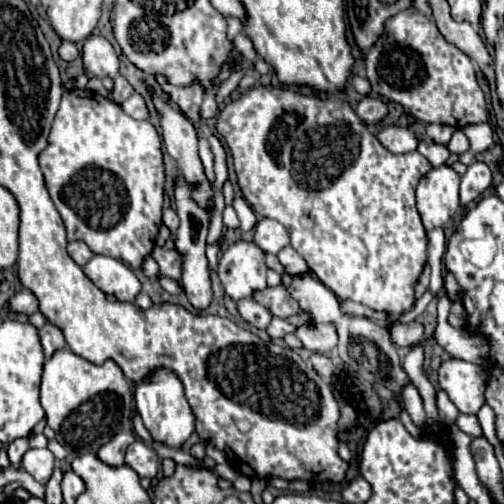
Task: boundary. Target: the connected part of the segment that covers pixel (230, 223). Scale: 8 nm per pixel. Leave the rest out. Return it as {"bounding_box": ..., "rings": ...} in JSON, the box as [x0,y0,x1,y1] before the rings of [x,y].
{"bounding_box":[223,205,240,229],"rings":[[[228,205],[225,206],[225,209],[223,211],[223,223],[224,226],[228,228],[232,229],[239,228],[240,221],[233,206],[228,206]]]}

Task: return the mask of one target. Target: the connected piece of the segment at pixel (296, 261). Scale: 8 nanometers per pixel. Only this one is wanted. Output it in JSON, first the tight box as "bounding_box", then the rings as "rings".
{"bounding_box":[278,246,308,276],"rings":[[[292,246],[282,248],[282,250],[278,252],[278,260],[282,262],[282,266],[284,266],[284,270],[286,270],[288,274],[298,276],[298,274],[304,274],[304,272],[308,270],[304,258],[302,258],[302,256],[292,248]]]}

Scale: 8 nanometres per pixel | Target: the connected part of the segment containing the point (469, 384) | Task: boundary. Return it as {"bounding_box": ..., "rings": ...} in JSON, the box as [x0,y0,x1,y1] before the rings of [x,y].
{"bounding_box":[438,358,486,414],"rings":[[[450,358],[440,364],[438,384],[462,414],[476,414],[484,404],[486,378],[480,366]]]}

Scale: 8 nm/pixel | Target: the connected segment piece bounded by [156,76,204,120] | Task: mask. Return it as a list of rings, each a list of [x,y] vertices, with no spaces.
[[[156,76],[156,82],[160,84],[168,100],[176,104],[186,118],[200,120],[200,104],[204,100],[204,86],[200,82],[192,82],[188,86],[174,86],[164,76]]]

